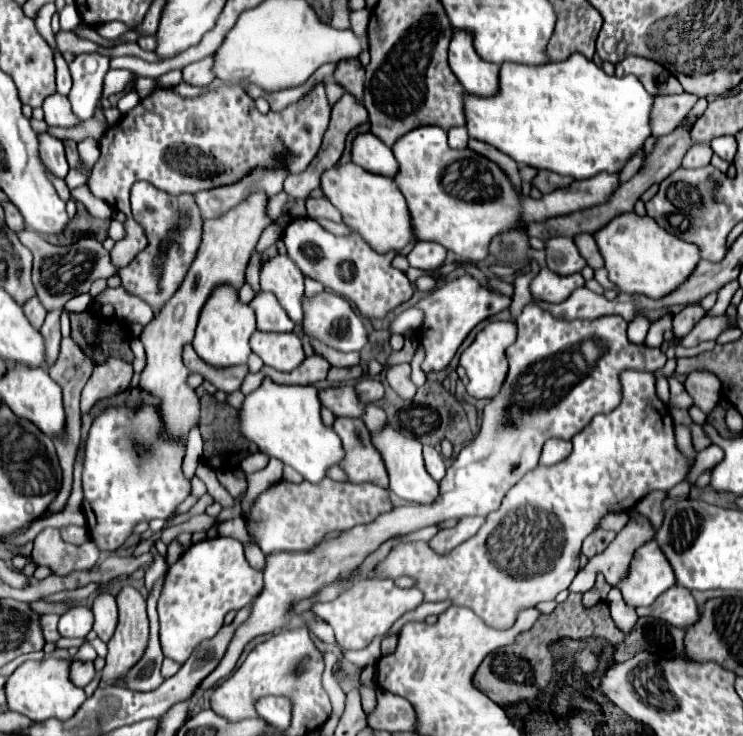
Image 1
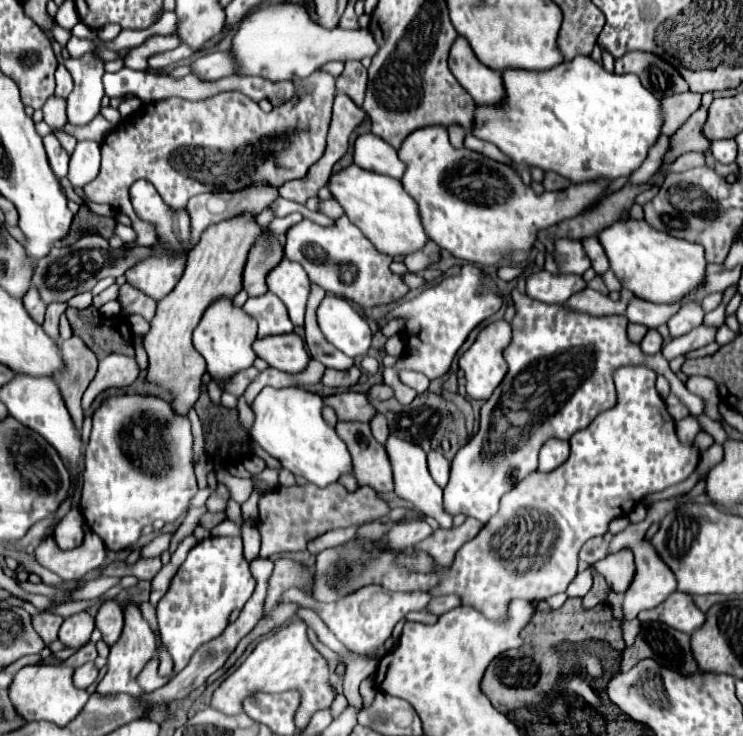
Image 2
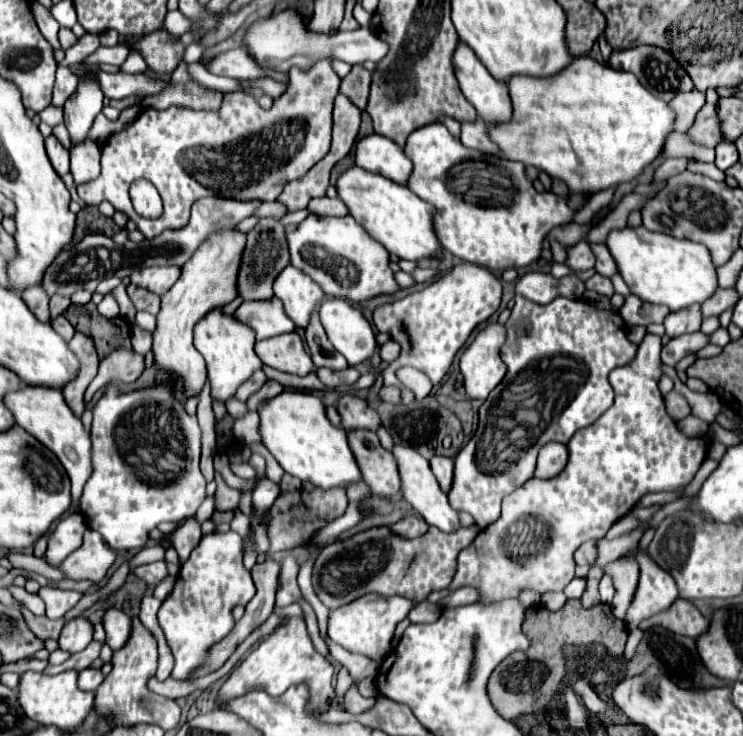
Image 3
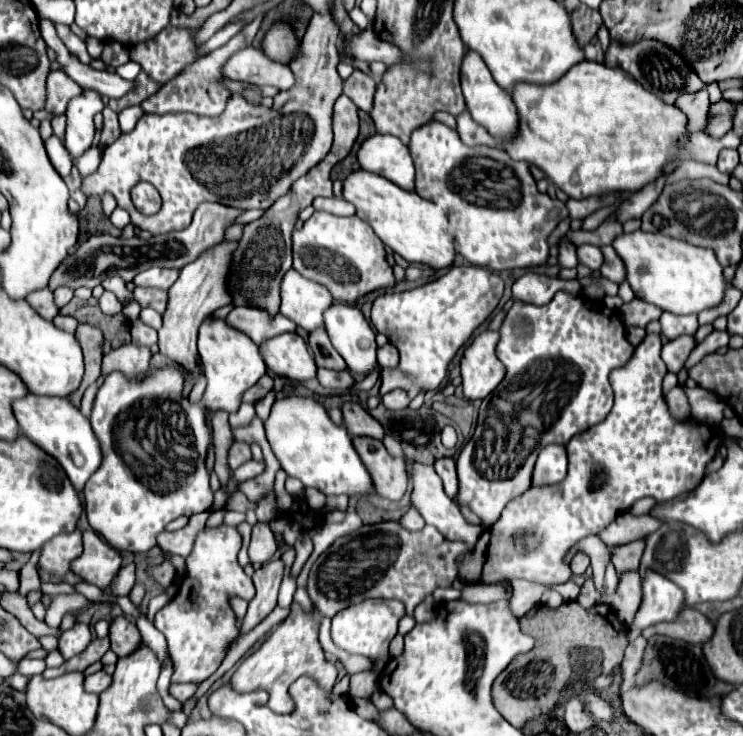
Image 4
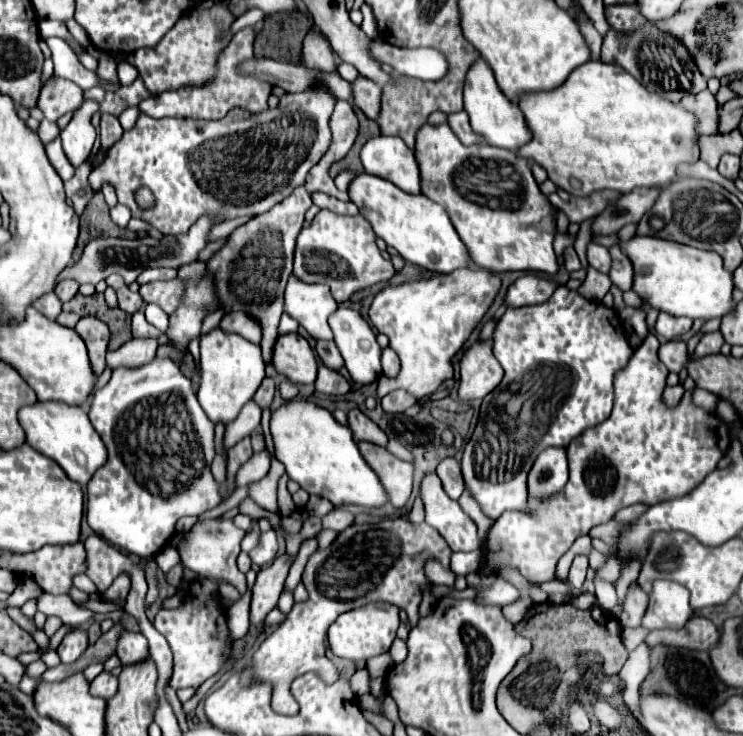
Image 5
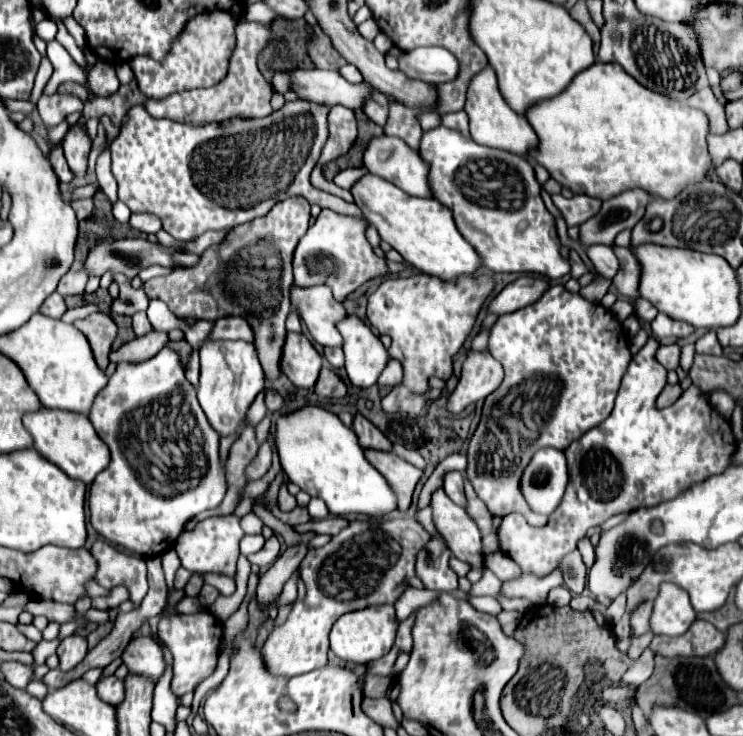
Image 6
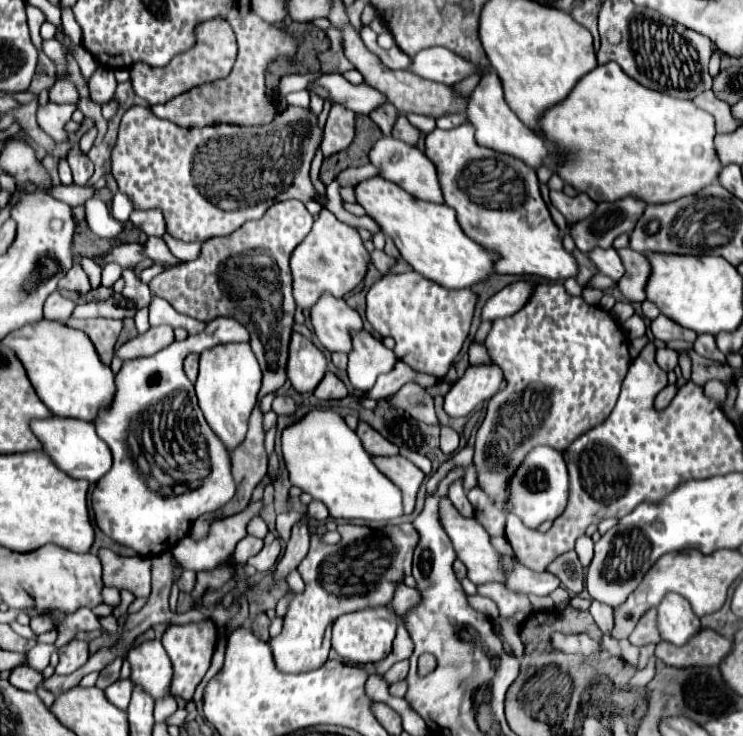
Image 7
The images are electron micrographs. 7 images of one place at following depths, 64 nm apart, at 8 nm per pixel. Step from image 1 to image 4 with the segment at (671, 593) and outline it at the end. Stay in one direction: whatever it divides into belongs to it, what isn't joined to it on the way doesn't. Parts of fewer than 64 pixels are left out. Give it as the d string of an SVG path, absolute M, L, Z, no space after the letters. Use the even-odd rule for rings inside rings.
M682 606L676 620L660 622L660 624L654 624L654 626L648 626L642 630L644 638L654 636L654 634L664 634L664 636L688 640L690 644L702 644L704 640L708 640L708 636L712 632L714 632L712 622L690 606Z

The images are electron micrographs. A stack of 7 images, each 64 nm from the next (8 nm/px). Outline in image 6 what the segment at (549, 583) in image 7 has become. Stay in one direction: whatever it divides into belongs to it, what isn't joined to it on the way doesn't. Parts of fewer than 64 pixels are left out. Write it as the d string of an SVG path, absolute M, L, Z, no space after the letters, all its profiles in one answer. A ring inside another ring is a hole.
M558 568L544 578L536 578L532 574L522 574L516 580L502 582L500 594L506 598L528 598L532 604L546 604L548 592L562 584L564 584L564 578L562 578L562 570Z

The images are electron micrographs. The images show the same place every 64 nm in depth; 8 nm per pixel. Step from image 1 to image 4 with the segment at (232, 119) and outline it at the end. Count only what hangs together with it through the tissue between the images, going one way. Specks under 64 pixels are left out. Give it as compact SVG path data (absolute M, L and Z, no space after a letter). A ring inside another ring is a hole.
M314 12L306 34L302 38L302 54L290 64L290 70L296 78L294 88L286 92L278 92L274 98L274 106L266 110L264 106L248 104L244 96L232 94L226 102L226 110L220 116L198 116L192 112L166 112L166 114L144 114L136 128L128 134L120 134L120 138L108 144L102 152L102 162L98 172L82 180L82 192L86 198L104 196L110 192L116 198L116 204L124 208L132 218L132 224L140 230L148 230L150 234L164 234L172 230L184 230L190 220L196 204L204 200L228 204L242 210L252 208L270 208L278 196L284 196L292 182L304 176L314 164L318 164L332 146L332 106L336 98L342 94L342 78L336 72L336 64L340 62L336 44L338 44L340 28L332 12L320 14ZM140 180L150 182L162 196L162 210L154 216L140 214L132 204L130 188Z

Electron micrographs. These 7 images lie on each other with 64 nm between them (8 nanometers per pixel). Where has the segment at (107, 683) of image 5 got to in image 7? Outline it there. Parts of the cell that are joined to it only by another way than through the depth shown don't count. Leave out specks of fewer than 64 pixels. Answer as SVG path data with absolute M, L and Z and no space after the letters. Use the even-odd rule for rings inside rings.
M116 680L114 684L110 684L104 690L104 696L120 710L124 710L128 706L130 694L132 694L132 680Z

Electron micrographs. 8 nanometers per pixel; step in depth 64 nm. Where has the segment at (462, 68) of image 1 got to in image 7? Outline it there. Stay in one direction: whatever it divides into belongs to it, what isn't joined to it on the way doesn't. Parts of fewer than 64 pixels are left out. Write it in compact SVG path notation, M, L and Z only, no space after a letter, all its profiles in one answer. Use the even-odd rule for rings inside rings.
M488 72L488 76L484 74L480 78L478 86L472 90L472 94L468 98L466 114L468 114L468 122L476 128L474 136L476 136L476 142L480 146L486 146L486 148L492 148L496 152L516 156L516 158L524 160L528 166L532 166L532 168L538 168L540 164L544 164L546 144L544 144L542 136L538 136L532 128L522 124L522 120L508 108L508 104L504 100L500 78L496 76L496 72Z

